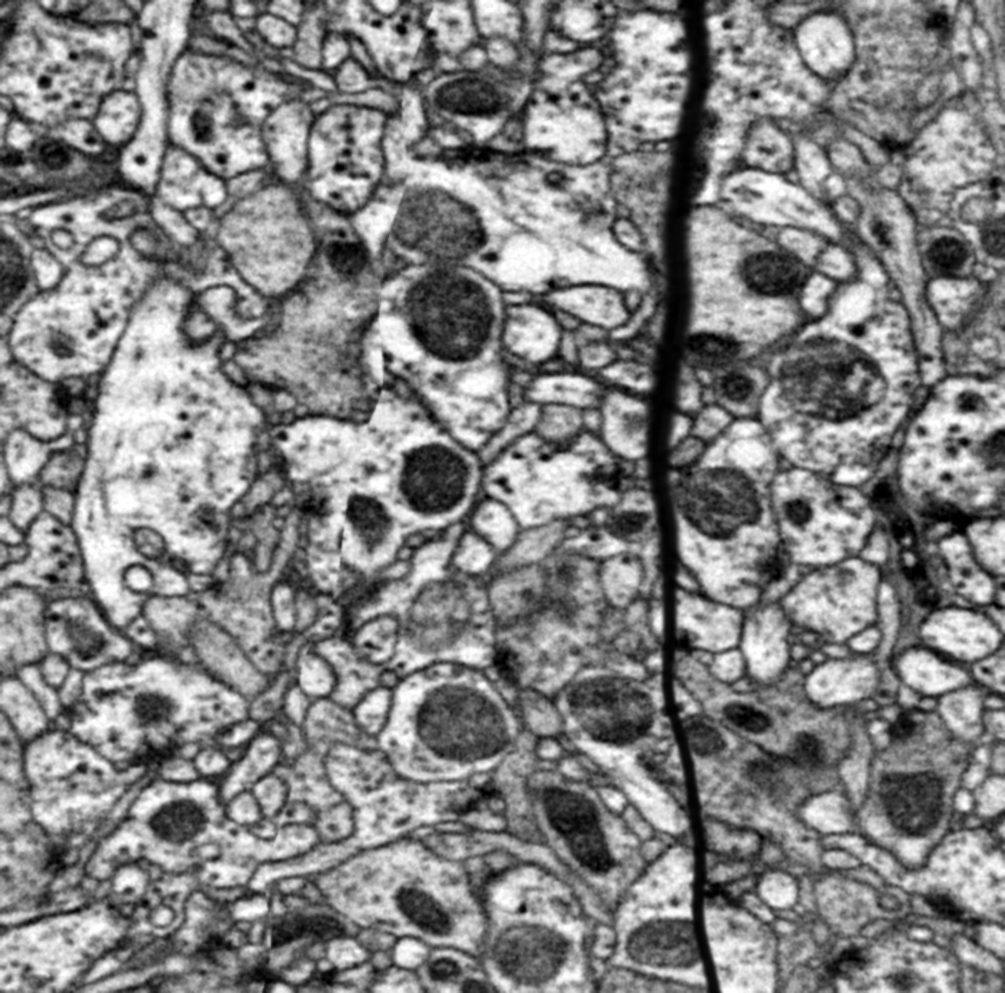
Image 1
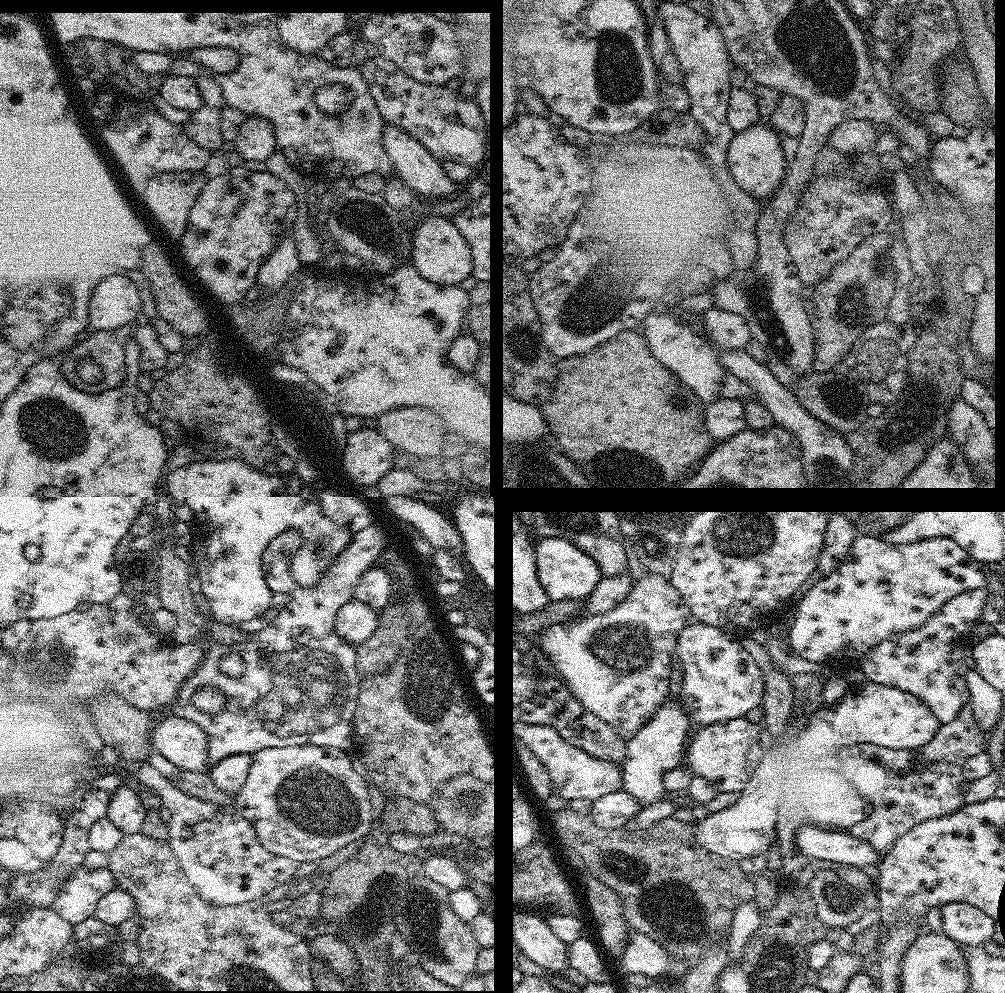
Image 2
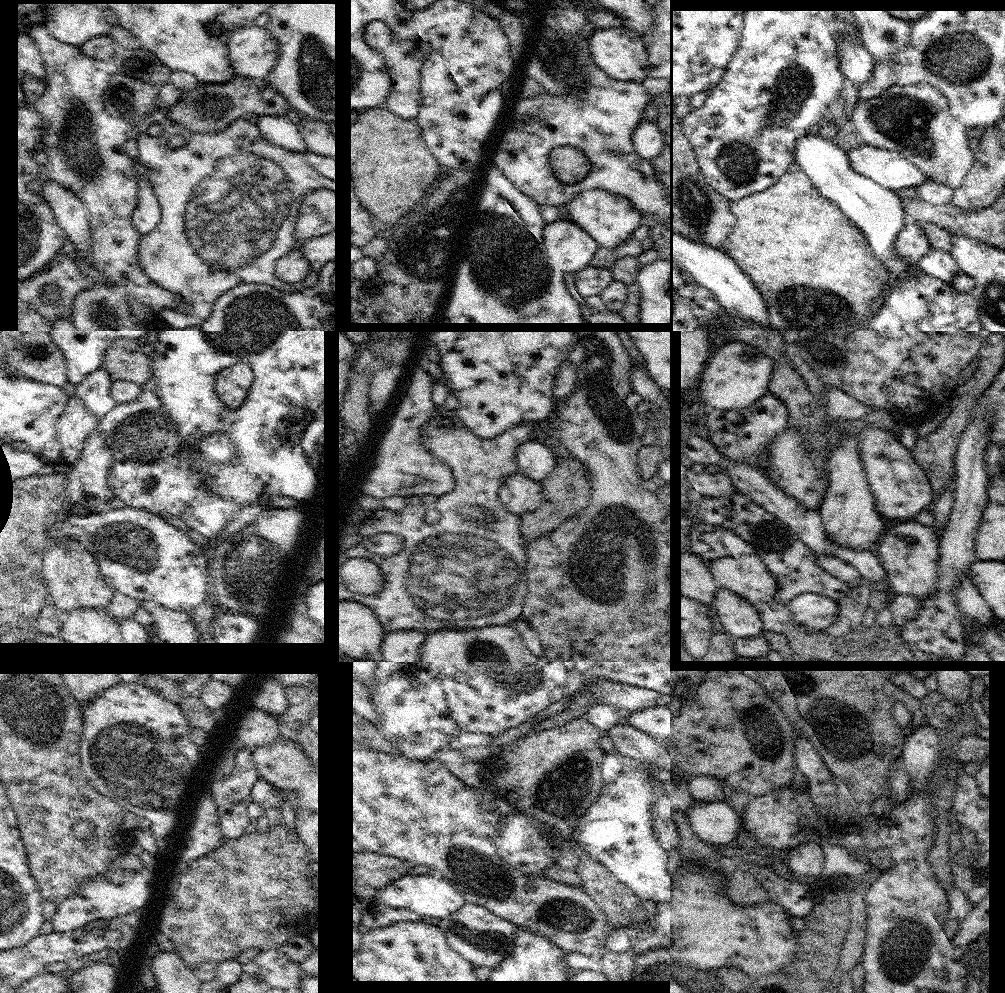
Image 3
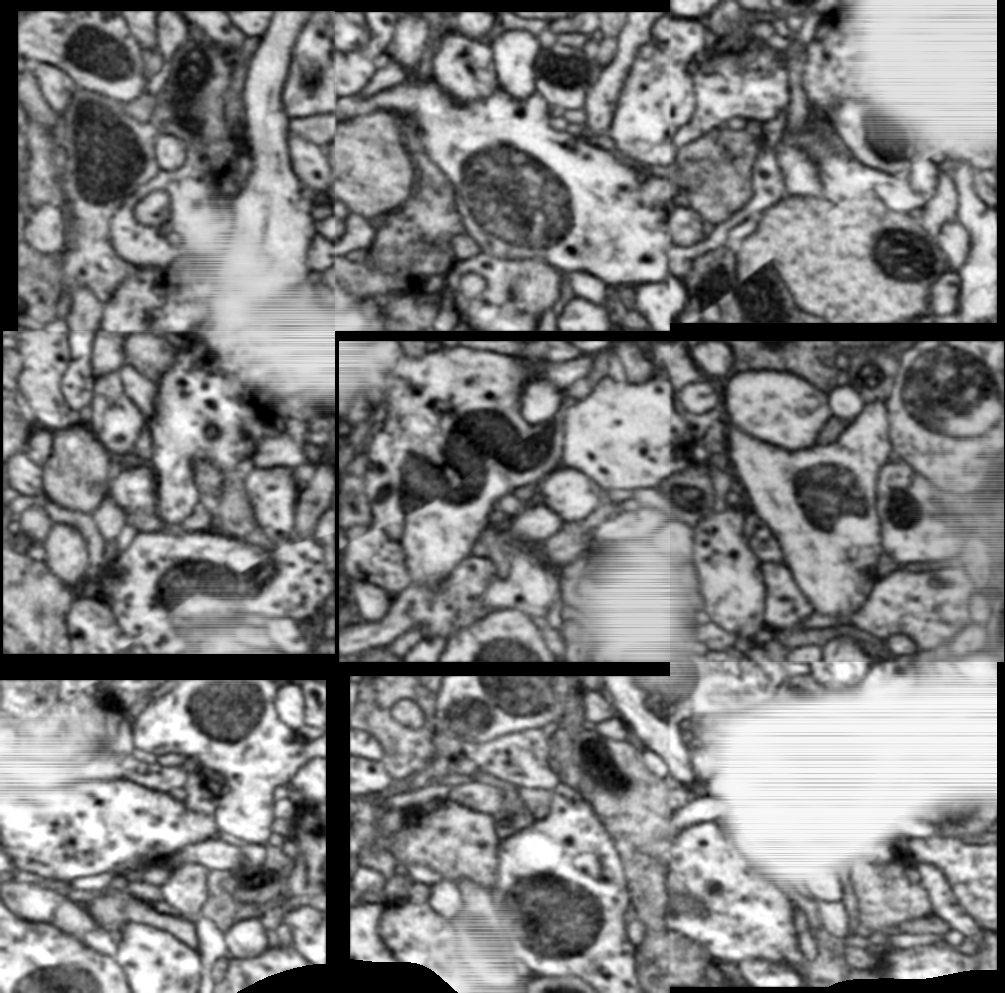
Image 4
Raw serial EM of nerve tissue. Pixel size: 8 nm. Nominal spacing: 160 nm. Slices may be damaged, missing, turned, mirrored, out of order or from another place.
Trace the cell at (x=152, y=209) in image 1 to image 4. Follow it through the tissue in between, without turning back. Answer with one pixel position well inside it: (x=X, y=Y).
(x=313, y=169)

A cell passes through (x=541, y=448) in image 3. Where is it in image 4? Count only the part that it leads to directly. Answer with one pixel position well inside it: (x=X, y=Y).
(x=573, y=495)

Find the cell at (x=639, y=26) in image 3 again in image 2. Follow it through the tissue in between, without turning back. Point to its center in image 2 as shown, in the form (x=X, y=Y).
(x=415, y=163)

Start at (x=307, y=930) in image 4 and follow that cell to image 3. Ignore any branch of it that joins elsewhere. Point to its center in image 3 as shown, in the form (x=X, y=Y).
(x=409, y=967)

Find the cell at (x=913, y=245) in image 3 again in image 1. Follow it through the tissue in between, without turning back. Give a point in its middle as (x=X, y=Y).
(x=816, y=292)

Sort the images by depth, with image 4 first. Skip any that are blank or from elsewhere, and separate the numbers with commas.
4, 1, 2, 3

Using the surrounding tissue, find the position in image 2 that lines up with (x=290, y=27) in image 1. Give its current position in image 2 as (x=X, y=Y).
(x=199, y=93)

